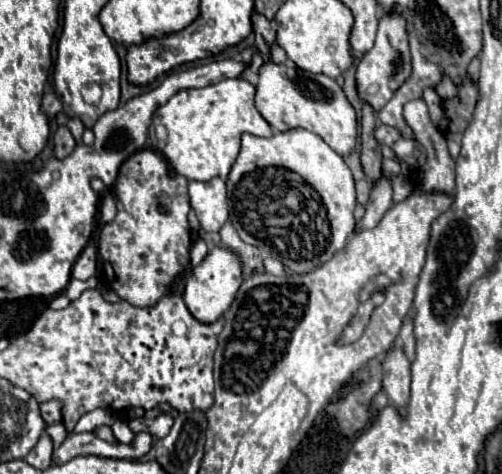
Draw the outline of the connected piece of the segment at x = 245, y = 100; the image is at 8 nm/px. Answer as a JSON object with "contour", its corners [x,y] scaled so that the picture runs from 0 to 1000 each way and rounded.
{"contour":[[[450,167],[426,179],[410,179],[402,188],[367,188],[335,209],[323,226],[315,226],[299,266],[301,312],[331,331],[343,357],[355,369],[367,369],[375,382],[418,382],[422,373],[450,378],[462,344],[474,331],[478,285],[502,281],[518,289],[538,289],[542,268],[506,226],[506,179],[486,167]]]}

